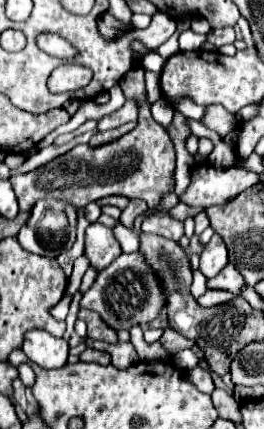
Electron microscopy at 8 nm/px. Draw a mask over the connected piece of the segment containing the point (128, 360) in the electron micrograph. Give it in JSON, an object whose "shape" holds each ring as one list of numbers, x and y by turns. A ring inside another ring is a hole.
{"shape":[[85,338,85,344,87,344,87,348,95,348,95,350,111,354,111,364,115,368,129,368,129,366,133,366,133,364,139,362,137,352,135,352,135,348,133,348,131,342,125,342,125,344,119,344,119,342,107,344,107,342,101,342,101,340]]}

